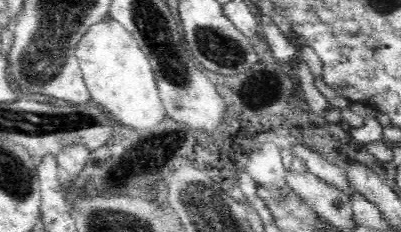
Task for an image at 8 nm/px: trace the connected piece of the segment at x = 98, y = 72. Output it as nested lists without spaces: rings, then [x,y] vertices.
[[[111,19],[94,24],[81,38],[76,56],[92,101],[108,111],[116,124],[141,131],[163,121],[165,107],[161,103],[151,63],[139,49],[137,40],[121,23]]]

